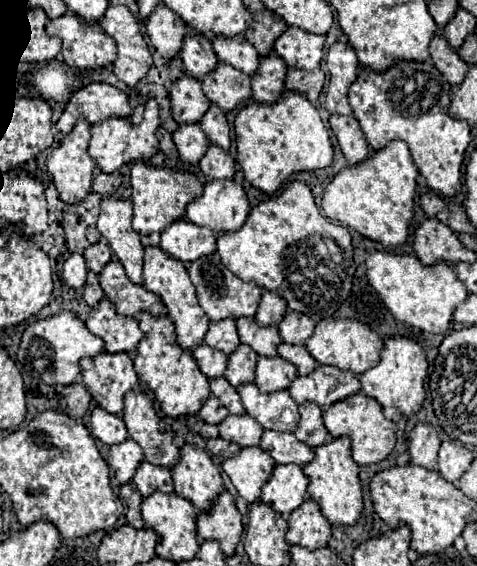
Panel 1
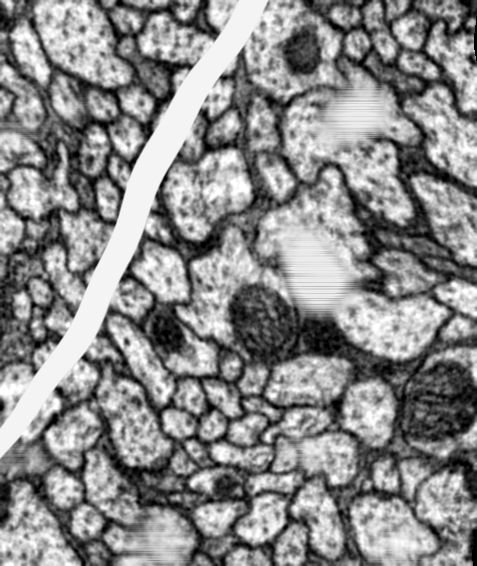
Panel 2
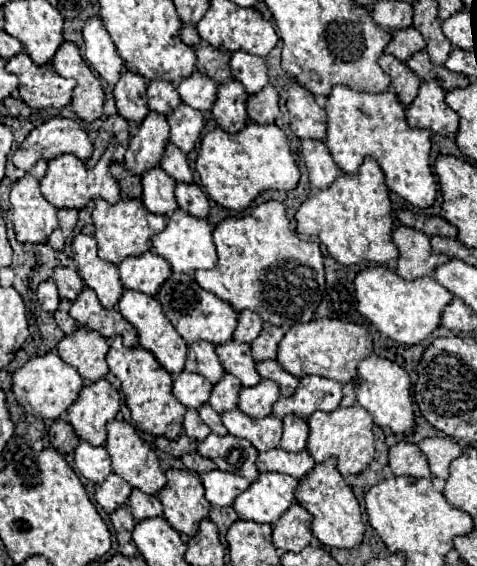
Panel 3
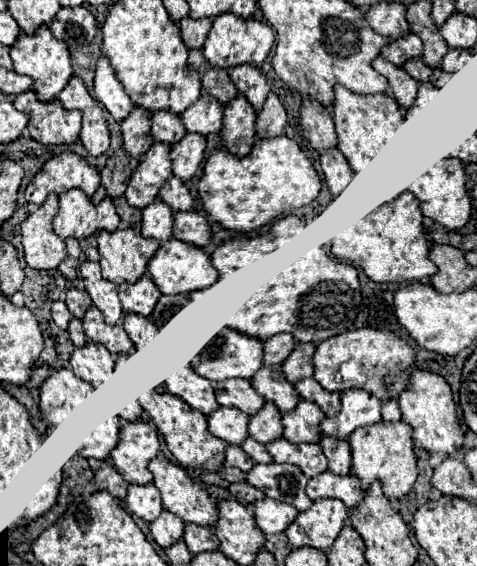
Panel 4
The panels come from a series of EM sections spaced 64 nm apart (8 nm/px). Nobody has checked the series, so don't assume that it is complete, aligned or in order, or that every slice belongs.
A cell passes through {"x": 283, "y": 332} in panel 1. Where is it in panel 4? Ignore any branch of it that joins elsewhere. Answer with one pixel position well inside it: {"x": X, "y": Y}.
{"x": 300, "y": 366}

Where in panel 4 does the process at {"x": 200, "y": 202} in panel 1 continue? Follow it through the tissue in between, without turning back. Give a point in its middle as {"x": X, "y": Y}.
{"x": 178, "y": 270}

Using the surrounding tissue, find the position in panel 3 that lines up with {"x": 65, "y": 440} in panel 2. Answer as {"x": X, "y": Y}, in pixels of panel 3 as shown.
{"x": 86, "y": 410}

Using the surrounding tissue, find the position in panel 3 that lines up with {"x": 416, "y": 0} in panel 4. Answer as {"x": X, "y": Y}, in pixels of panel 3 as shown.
{"x": 423, "y": 2}

